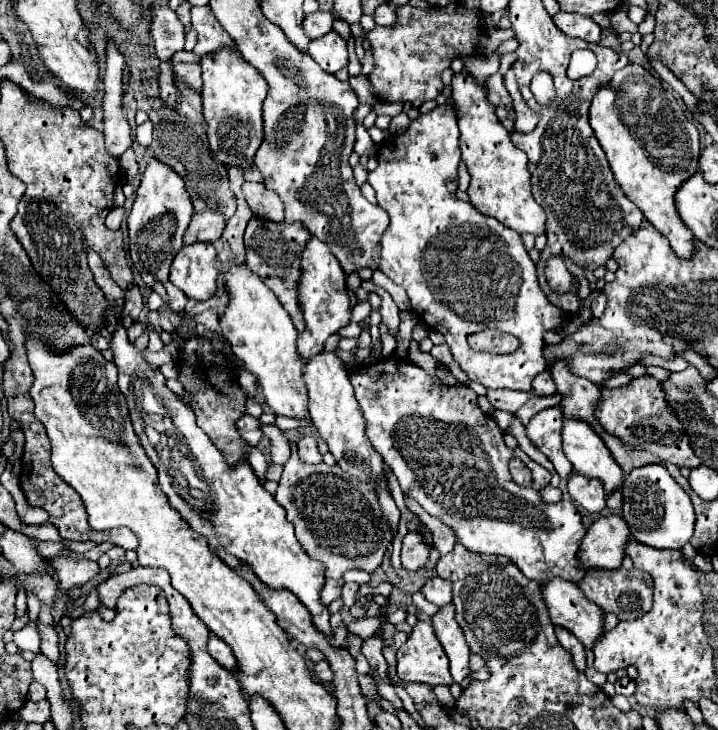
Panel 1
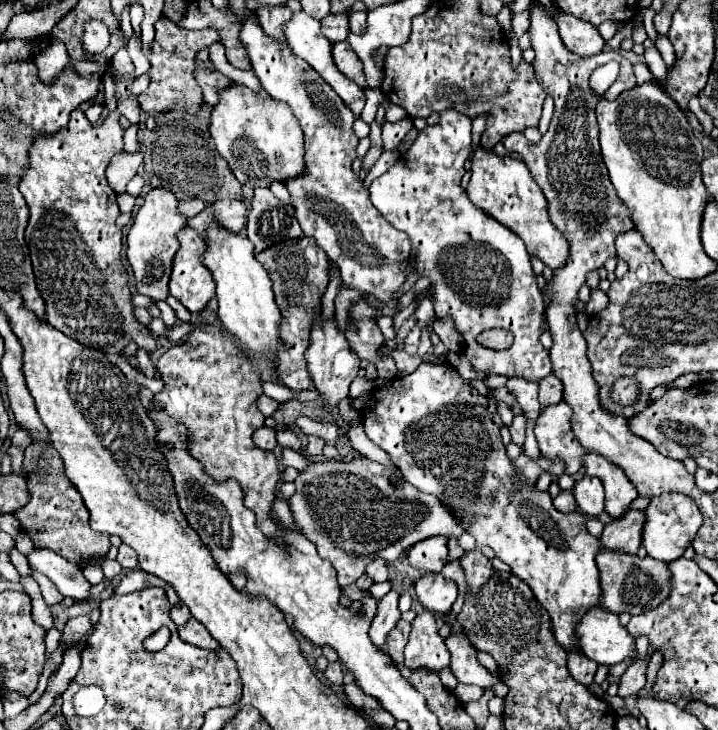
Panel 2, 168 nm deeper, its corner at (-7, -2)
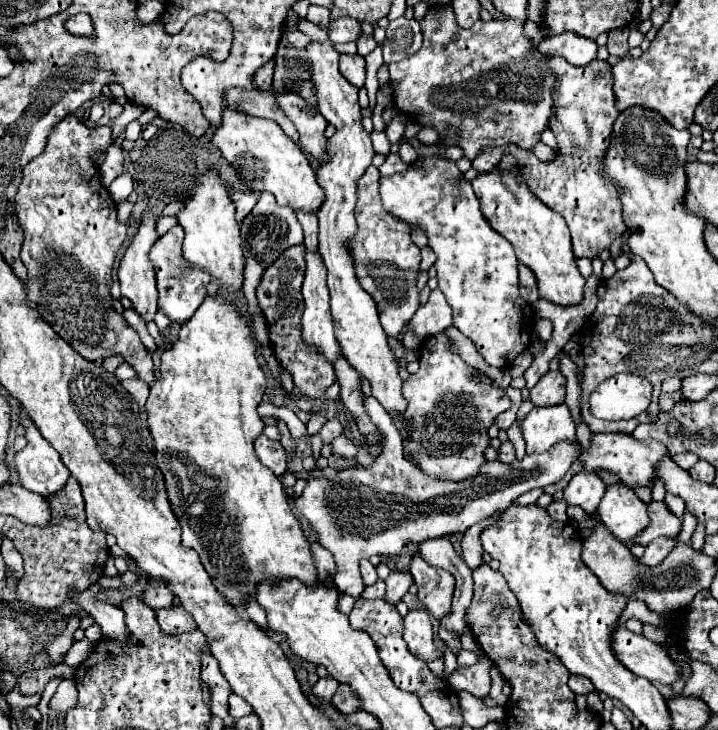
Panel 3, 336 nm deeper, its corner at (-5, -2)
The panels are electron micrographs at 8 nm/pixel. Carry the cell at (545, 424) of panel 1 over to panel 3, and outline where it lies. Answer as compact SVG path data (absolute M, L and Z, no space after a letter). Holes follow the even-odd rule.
M565 403L555 407L535 407L523 421L527 453L545 453L559 439L575 439L575 421Z

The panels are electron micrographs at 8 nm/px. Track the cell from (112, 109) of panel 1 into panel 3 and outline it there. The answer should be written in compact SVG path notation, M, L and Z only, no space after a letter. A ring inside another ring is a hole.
M128 101L123 106L121 115L113 120L111 143L114 143L118 134L125 129L130 122L136 120L144 112L144 110L144 107L135 105L134 103L131 103L131 101Z

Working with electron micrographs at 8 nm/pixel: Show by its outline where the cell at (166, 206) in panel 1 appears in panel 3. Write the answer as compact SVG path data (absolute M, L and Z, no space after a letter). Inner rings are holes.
M147 211L143 215L143 221L139 225L139 231L137 235L133 237L131 245L127 247L125 251L125 257L121 259L119 263L119 271L117 271L117 277L119 277L119 285L121 285L121 295L125 295L131 303L133 303L133 311L141 315L141 319L145 323L153 321L155 313L157 313L157 287L155 287L155 271L151 267L151 261L147 259L149 255L149 249L153 247L153 243L157 241L157 231L155 231L155 221L157 221L157 215L153 211Z

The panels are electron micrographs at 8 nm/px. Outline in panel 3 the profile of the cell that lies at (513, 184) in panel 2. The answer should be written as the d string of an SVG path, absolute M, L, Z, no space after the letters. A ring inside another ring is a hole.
M495 169L479 175L471 183L487 223L491 223L491 227L513 245L519 263L527 265L533 271L537 279L539 299L563 307L581 303L585 279L575 265L575 255L571 249L571 239L565 219L555 211L551 211L547 205L533 199L531 191L527 191L523 177L519 175L517 169L511 171Z

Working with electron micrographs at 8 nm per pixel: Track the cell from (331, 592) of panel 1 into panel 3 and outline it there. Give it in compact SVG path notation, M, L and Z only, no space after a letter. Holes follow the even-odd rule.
M377 579L377 583L365 587L361 597L363 599L385 599L385 583L381 579Z

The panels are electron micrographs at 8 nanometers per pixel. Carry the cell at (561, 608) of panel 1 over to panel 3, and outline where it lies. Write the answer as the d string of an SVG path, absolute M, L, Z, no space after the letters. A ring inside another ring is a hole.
M617 627L611 647L619 661L639 677L651 683L663 683L671 687L681 679L681 667L669 657L669 651L661 643L653 643L643 635L635 635L625 627Z

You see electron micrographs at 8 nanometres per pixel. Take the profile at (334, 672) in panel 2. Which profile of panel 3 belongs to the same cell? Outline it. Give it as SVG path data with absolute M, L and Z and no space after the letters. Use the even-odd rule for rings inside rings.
M323 677L323 679L319 679L319 681L315 683L315 687L313 687L313 695L315 695L321 703L329 703L329 699L335 695L337 687L339 687L339 683L337 683L335 679L331 679L331 677Z

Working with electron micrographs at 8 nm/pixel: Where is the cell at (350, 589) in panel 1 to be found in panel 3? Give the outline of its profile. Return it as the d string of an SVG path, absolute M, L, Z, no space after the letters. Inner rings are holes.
M363 559L363 561L359 563L359 571L361 571L361 577L363 577L365 585L369 585L369 583L375 583L375 581L377 581L375 567L369 563L369 559Z

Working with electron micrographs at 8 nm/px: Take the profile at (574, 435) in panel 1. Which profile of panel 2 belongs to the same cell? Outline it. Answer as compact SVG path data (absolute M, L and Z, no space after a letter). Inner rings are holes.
M585 451L583 467L585 475L599 477L603 481L605 511L615 519L621 517L629 509L629 503L637 497L637 491L633 483L627 479L625 471L621 471L621 467L617 467L615 463L605 461L605 457L601 457L595 451Z

